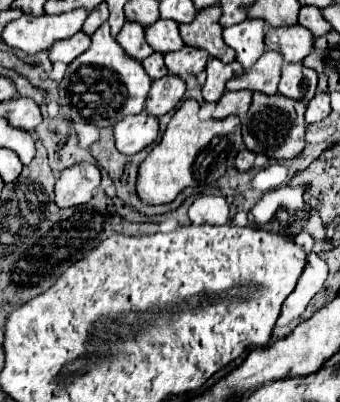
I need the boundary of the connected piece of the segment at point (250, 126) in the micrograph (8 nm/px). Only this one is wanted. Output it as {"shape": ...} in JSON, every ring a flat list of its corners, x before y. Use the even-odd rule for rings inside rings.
{"shape":[[253,94,253,102,243,118,243,140,251,152,265,154,269,158,287,160,295,158,303,152,305,146,305,128,307,122,303,118,305,104,293,102,283,94]]}

